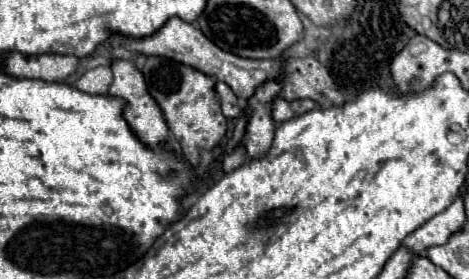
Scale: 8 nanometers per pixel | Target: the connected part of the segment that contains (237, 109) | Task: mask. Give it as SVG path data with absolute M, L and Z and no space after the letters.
M217 82L215 84L215 92L219 96L221 110L223 110L225 118L239 118L241 116L241 106L239 106L239 98L233 94L233 90L227 84Z

